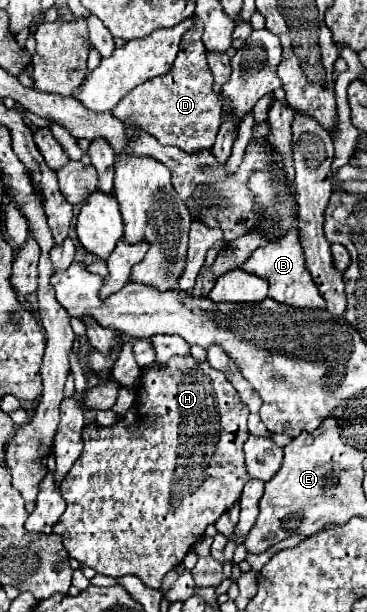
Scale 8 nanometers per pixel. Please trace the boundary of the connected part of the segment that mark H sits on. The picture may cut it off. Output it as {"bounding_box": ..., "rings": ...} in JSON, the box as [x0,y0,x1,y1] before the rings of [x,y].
{"bounding_box":[52,355,250,589],"rings":[[[192,355],[188,357],[174,357],[166,365],[166,369],[160,369],[158,365],[150,365],[146,377],[142,377],[142,391],[138,393],[138,399],[134,405],[128,409],[126,415],[122,415],[112,427],[84,427],[82,441],[84,449],[82,455],[76,459],[72,469],[66,473],[62,481],[62,497],[66,501],[66,511],[62,513],[60,521],[52,527],[54,533],[62,535],[64,549],[72,559],[76,559],[80,565],[92,567],[100,575],[110,575],[110,577],[124,577],[124,575],[136,575],[142,579],[144,585],[158,589],[162,583],[162,577],[180,565],[186,557],[186,553],[198,543],[204,535],[204,529],[210,523],[216,523],[222,513],[226,513],[242,495],[242,487],[250,479],[244,463],[244,451],[242,445],[248,439],[248,407],[238,399],[238,391],[226,381],[226,377],[220,371],[214,371],[206,361],[198,363]]]}

